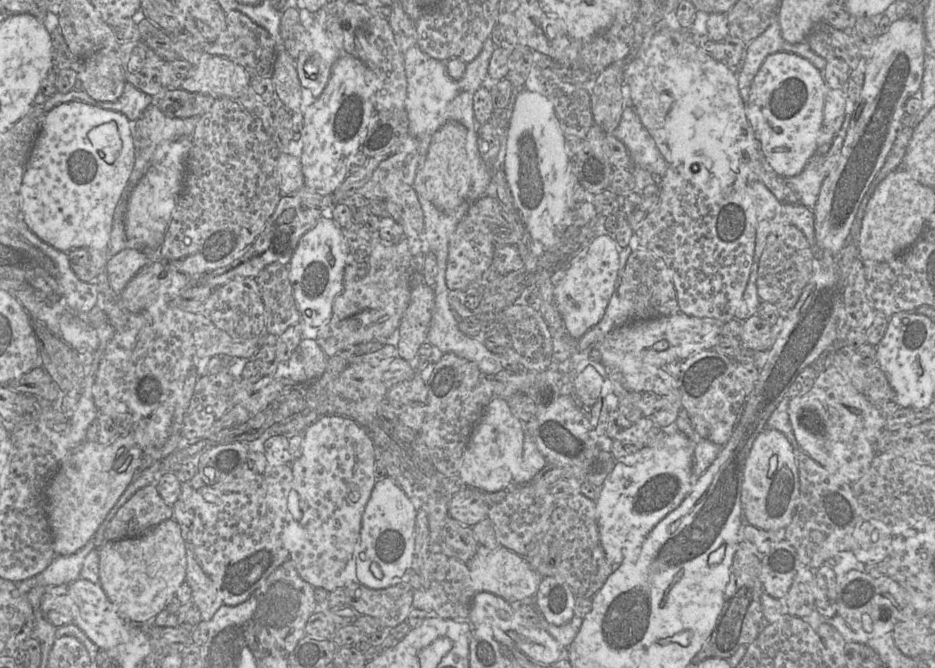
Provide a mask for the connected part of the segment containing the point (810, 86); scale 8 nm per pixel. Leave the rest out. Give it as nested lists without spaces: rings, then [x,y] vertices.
[[[785,51],[768,55],[755,75],[745,113],[763,159],[778,175],[798,175],[815,155],[823,120],[825,87],[823,70]]]

